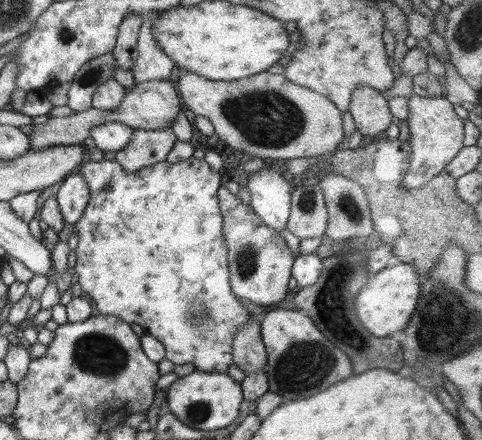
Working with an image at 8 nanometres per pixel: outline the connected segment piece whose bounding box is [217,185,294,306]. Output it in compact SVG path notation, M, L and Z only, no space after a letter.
M224 185L217 192L220 212L223 216L223 237L228 249L229 281L232 292L238 298L250 300L260 306L276 304L288 294L288 280L294 262L292 251L284 238L252 210L250 205L232 194Z

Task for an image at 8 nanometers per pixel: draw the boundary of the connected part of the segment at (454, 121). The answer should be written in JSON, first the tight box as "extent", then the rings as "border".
{"extent":[403,94,464,190],"border":[[[413,94],[407,99],[410,109],[407,120],[410,130],[411,161],[403,178],[403,187],[408,190],[419,190],[445,170],[464,147],[464,123],[454,111],[451,102],[444,96],[428,98]]]}

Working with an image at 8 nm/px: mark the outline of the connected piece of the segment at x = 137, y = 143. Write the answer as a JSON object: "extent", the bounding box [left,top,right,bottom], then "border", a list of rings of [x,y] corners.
{"extent":[115,127,177,172],"border":[[[171,127],[160,130],[134,129],[130,142],[116,152],[115,160],[126,172],[164,162],[177,142]]]}

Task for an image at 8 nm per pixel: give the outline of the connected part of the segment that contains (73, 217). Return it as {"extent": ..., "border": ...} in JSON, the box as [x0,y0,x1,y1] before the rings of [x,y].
{"extent":[55,173,90,225],"border":[[[70,173],[57,186],[58,190],[55,197],[62,216],[66,222],[75,225],[84,214],[84,209],[87,207],[90,198],[90,189],[87,182],[80,173]]]}

